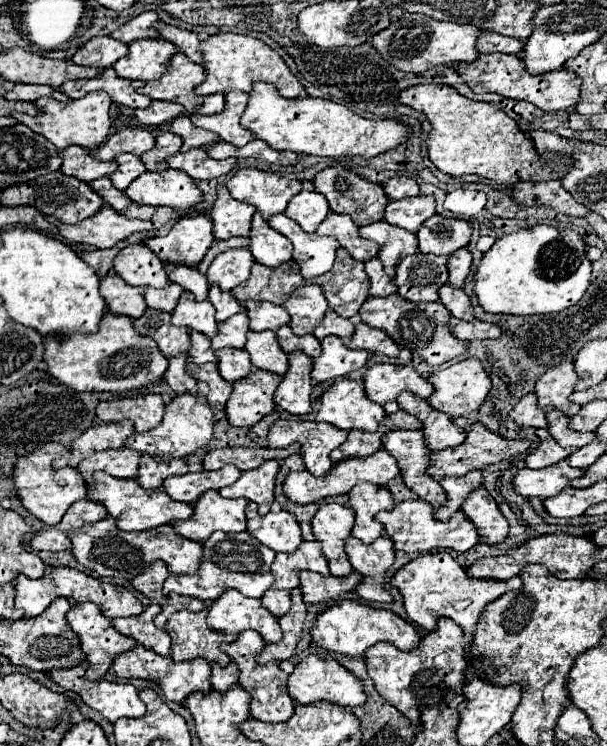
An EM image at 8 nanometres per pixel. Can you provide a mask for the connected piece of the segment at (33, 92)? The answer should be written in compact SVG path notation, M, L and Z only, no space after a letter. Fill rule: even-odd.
M24 83L14 85L14 89L8 91L4 97L10 99L10 101L36 101L38 97L54 97L56 101L64 101L64 103L70 101L64 93L60 93L54 87L48 87L48 85L24 85Z

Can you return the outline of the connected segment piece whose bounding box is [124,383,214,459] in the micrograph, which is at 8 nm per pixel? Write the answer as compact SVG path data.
M198 383L198 391L192 393L182 393L176 395L166 407L164 407L164 419L158 427L150 429L148 433L132 433L126 439L128 449L140 451L140 453L148 453L150 457L158 457L158 459L174 459L174 457L186 457L190 453L194 453L196 449L204 447L210 439L212 439L212 431L214 431L214 419L212 419L212 409L206 401L208 395L208 385L206 383Z

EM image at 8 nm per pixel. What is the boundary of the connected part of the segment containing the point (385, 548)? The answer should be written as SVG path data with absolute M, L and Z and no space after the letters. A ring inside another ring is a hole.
M350 535L346 539L346 553L354 571L364 577L356 587L356 593L366 601L388 603L392 597L384 589L384 577L394 563L394 545L390 537L378 537L374 543L366 545Z

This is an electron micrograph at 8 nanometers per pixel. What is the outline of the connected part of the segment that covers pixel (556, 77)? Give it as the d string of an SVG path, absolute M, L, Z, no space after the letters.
M492 53L492 55L480 55L474 63L460 63L458 73L464 75L464 83L474 93L498 93L508 99L524 99L544 111L566 111L574 109L580 101L580 85L582 79L568 71L550 71L544 75L530 75L526 69L522 69L522 59L516 55L504 55L504 53Z

